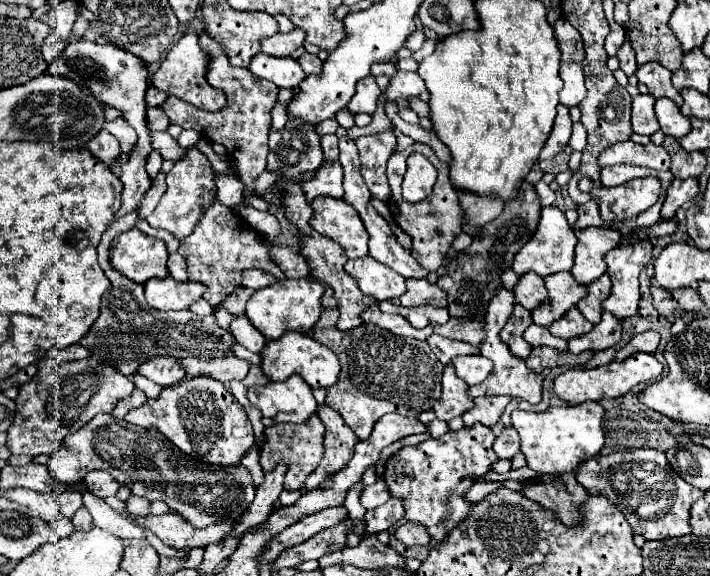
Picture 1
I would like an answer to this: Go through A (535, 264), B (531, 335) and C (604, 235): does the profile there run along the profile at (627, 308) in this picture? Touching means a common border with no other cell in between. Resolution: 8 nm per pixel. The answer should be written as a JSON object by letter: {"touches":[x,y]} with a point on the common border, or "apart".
{"A":"apart","B":"apart","C":{"touches":[605,255]}}

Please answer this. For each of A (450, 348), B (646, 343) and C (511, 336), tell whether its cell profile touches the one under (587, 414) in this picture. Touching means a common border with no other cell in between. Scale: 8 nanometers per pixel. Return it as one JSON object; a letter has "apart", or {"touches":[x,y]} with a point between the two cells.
{"A":"apart","B":"apart","C":"apart"}

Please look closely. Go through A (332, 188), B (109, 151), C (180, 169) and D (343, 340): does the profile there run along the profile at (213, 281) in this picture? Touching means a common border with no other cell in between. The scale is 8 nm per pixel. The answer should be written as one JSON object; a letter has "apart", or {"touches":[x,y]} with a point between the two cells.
{"A":"apart","B":"apart","C":{"touches":[198,220]},"D":"apart"}

